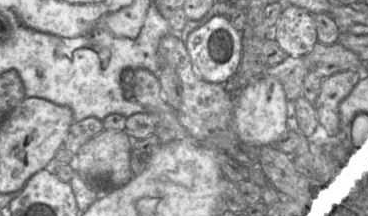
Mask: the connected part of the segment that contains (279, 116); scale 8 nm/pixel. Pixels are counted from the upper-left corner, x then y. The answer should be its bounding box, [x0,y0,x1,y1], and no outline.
[236,76,288,146]

